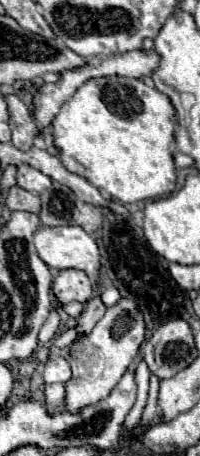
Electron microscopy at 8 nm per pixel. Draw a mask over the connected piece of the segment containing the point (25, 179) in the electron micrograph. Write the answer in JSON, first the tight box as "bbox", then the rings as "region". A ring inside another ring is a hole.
{"bbox":[17,164,51,194],"region":[[[19,164],[19,166],[17,166],[17,184],[19,184],[23,190],[41,194],[43,190],[47,190],[47,188],[51,186],[51,178],[45,176],[43,172],[27,166],[27,164]]]}

